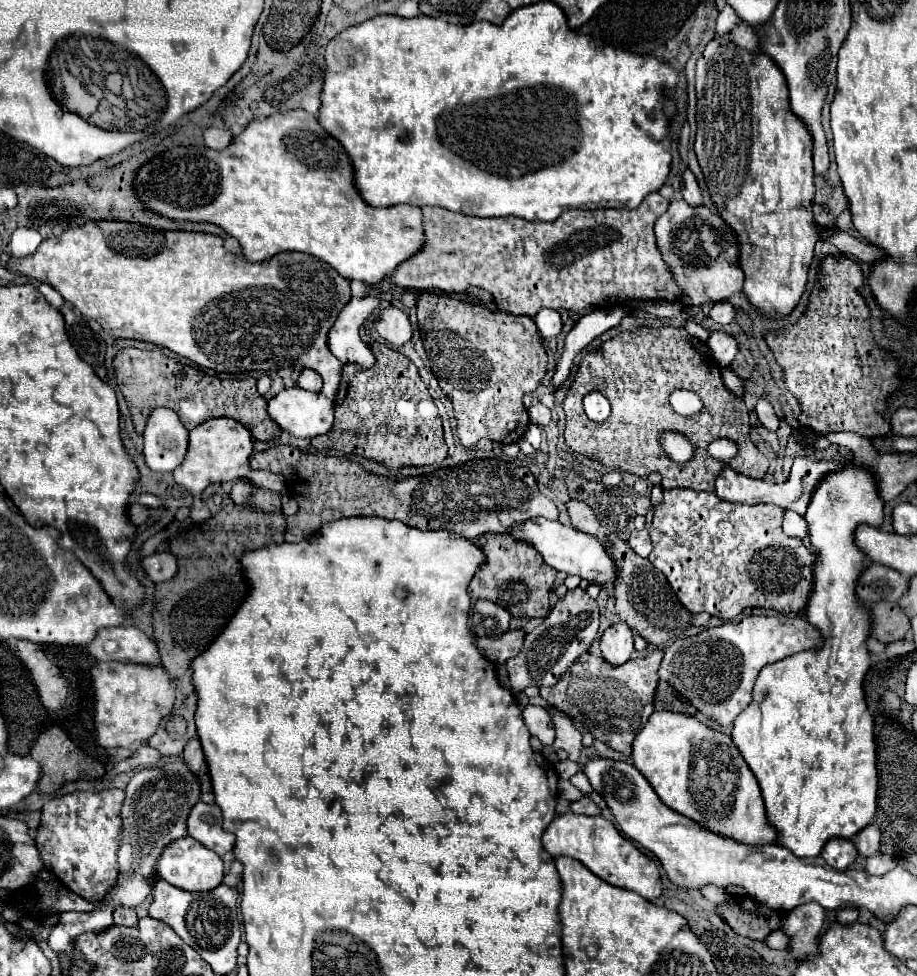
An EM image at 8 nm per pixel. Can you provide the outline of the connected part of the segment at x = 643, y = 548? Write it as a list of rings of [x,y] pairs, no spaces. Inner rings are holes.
[[[647,527],[641,529],[641,531],[633,531],[627,543],[641,557],[649,557],[649,553],[653,551],[653,545],[651,545],[651,539],[649,539],[649,533],[647,533]]]

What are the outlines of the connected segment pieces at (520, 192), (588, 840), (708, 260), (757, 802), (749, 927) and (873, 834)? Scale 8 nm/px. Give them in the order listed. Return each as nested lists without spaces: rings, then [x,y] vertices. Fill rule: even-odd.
[[[539,1],[535,5],[527,5],[527,7],[517,9],[515,13],[511,13],[505,19],[503,25],[493,25],[493,23],[487,23],[487,21],[475,21],[471,25],[451,25],[447,21],[431,19],[431,17],[425,17],[425,15],[419,15],[419,17],[413,17],[413,19],[405,19],[405,17],[399,17],[399,15],[377,15],[373,19],[367,19],[363,23],[357,23],[357,25],[345,29],[345,31],[341,31],[337,37],[333,37],[329,41],[327,51],[325,51],[327,73],[325,73],[323,93],[321,93],[323,107],[319,111],[319,123],[323,125],[325,131],[329,131],[333,137],[337,137],[343,143],[343,147],[347,149],[347,153],[349,153],[349,157],[353,161],[353,167],[355,167],[355,185],[359,189],[359,195],[363,199],[367,199],[367,203],[373,205],[373,207],[389,207],[389,205],[397,205],[397,203],[409,203],[409,205],[415,205],[415,207],[435,205],[435,207],[443,207],[443,209],[449,209],[449,211],[455,211],[455,213],[463,213],[463,215],[473,215],[473,217],[509,217],[509,215],[515,215],[515,217],[523,217],[527,221],[555,221],[567,209],[615,209],[615,207],[635,209],[635,207],[639,207],[639,203],[643,201],[645,195],[657,193],[665,185],[665,181],[669,177],[669,171],[671,171],[671,119],[677,113],[677,107],[675,107],[675,99],[665,95],[665,89],[675,89],[675,85],[679,83],[679,73],[669,63],[661,61],[657,57],[637,55],[637,53],[631,53],[631,51],[625,51],[625,49],[619,49],[619,47],[598,45],[598,42],[600,41],[589,37],[589,35],[579,35],[571,27],[567,27],[567,17],[563,15],[563,9],[557,7],[555,3],[549,3],[549,1]],[[547,101],[557,107],[557,121],[549,123],[543,117],[543,113],[541,113],[541,117],[537,121],[529,119],[527,115],[523,117],[523,113],[525,113],[523,109],[525,107],[529,107],[529,105],[539,105],[541,107]]]
[[[565,813],[559,815],[551,821],[551,825],[543,833],[543,847],[547,853],[553,857],[557,855],[567,855],[577,861],[581,861],[589,871],[593,871],[597,877],[603,881],[629,889],[639,893],[647,901],[655,901],[661,897],[661,877],[659,869],[649,859],[645,853],[641,853],[629,839],[625,839],[611,821],[599,817],[587,817],[587,815],[575,815],[575,813]]]
[[[671,201],[669,209],[657,219],[657,247],[683,291],[687,307],[719,303],[743,289],[743,269],[739,267],[739,239],[721,215],[705,205],[691,207],[685,201]]]
[[[657,711],[651,715],[647,725],[639,731],[633,741],[633,765],[645,775],[659,799],[673,811],[705,825],[707,829],[733,837],[739,843],[747,845],[767,845],[775,841],[775,831],[767,825],[763,797],[757,787],[757,779],[743,761],[739,749],[727,733],[713,731],[707,725],[699,723],[695,717],[673,711]]]
[[[733,897],[727,907],[719,907],[719,913],[735,933],[755,941],[763,941],[781,923],[779,911],[771,911],[747,897]]]
[[[871,823],[867,829],[859,831],[859,835],[855,835],[851,841],[853,841],[859,855],[871,857],[871,855],[875,855],[879,851],[879,837],[881,837],[879,827],[875,823]]]

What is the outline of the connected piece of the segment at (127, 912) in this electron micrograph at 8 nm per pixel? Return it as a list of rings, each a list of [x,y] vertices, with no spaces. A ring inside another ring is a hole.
[[[117,907],[117,909],[113,911],[113,921],[115,921],[117,925],[135,927],[137,921],[139,921],[139,917],[137,917],[135,909],[129,909],[129,907]]]

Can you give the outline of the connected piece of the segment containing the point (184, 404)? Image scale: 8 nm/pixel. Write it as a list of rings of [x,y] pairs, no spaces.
[[[123,349],[113,359],[113,369],[117,377],[117,387],[121,389],[135,433],[141,433],[149,411],[155,407],[173,409],[187,429],[197,427],[203,421],[215,417],[231,417],[243,423],[255,439],[271,441],[277,439],[281,429],[267,413],[267,401],[257,391],[255,379],[217,379],[197,367],[175,361],[173,357],[163,355],[161,351],[141,351],[141,349]]]

